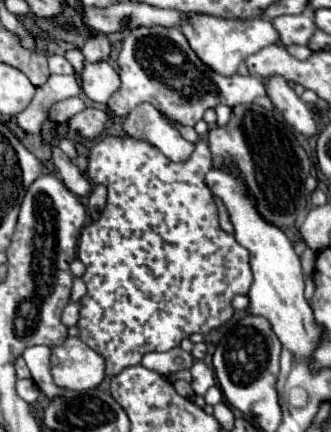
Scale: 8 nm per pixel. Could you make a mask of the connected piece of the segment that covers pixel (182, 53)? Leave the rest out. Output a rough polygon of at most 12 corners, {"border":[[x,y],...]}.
{"border":[[178,28],[124,32],[108,112],[142,102],[186,126],[218,104],[274,110],[258,76],[226,78]]}

